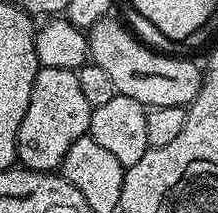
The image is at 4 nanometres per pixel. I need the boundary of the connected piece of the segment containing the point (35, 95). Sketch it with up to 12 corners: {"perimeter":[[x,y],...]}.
{"perimeter":[[41,67],[17,163],[56,172],[92,112],[76,71]]}

